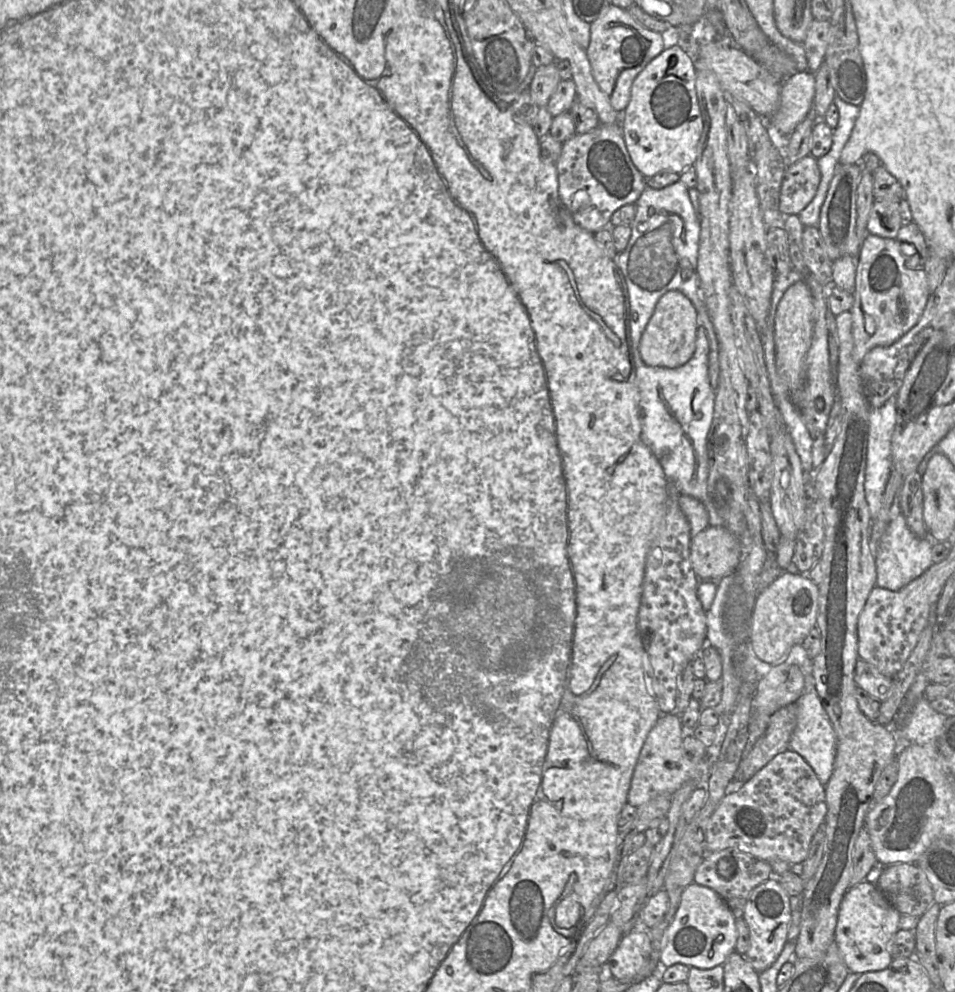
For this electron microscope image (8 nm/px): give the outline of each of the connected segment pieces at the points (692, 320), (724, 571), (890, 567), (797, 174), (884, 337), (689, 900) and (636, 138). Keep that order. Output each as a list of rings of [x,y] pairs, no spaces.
[[[671,290],[658,300],[654,312],[641,336],[639,356],[651,367],[677,368],[694,354],[698,330],[697,311],[692,302],[680,291]]]
[[[710,525],[691,539],[690,562],[699,580],[719,581],[734,574],[741,541],[722,526]]]
[[[900,513],[889,523],[887,529],[876,544],[877,586],[891,591],[898,591],[917,579],[934,564],[932,560],[932,549],[935,543],[937,542],[934,542],[931,538],[920,538],[916,536],[909,528],[904,515]]]
[[[812,155],[787,165],[781,185],[780,211],[799,216],[814,199],[820,181],[821,172]]]
[[[869,234],[863,241],[856,257],[854,304],[852,313],[852,334],[854,339],[854,360],[860,365],[864,356],[874,347],[893,345],[907,334],[919,321],[928,303],[930,291],[925,270],[907,266],[895,239],[881,238]]]
[[[696,883],[688,885],[681,894],[675,917],[664,935],[659,964],[667,968],[674,964],[710,969],[722,965],[736,951],[736,918],[722,897],[713,889]]]
[[[679,45],[664,48],[634,79],[620,125],[630,158],[645,178],[660,171],[681,174],[694,165],[703,130],[695,84],[693,61]]]

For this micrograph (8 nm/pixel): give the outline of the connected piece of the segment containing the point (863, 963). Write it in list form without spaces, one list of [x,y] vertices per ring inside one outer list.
[[[867,880],[850,887],[839,908],[834,942],[851,972],[862,974],[886,969],[893,957],[889,943],[900,930],[901,913],[885,898],[875,884]]]

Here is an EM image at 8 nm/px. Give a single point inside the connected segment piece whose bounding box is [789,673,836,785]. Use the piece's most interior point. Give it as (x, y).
(814, 738)

